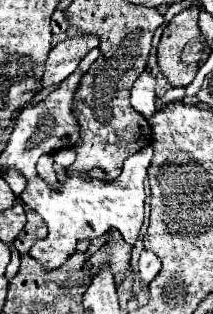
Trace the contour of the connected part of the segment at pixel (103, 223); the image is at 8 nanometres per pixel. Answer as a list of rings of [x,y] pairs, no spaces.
[[[147,146],[133,154],[119,178],[113,182],[83,182],[83,186],[73,186],[73,194],[69,194],[69,186],[49,188],[49,186],[27,186],[21,194],[21,200],[33,208],[47,224],[49,234],[45,240],[37,240],[31,248],[31,256],[45,268],[55,270],[61,266],[71,254],[77,252],[77,242],[83,238],[103,236],[109,228],[119,230],[127,244],[135,244],[141,224],[143,224],[143,206],[145,206],[145,190],[143,180],[147,176],[147,166],[151,162],[153,148]]]

